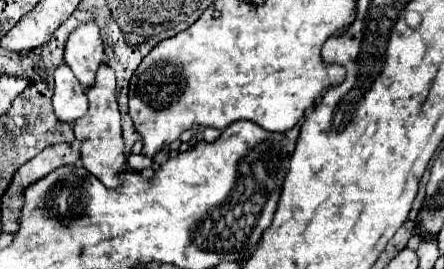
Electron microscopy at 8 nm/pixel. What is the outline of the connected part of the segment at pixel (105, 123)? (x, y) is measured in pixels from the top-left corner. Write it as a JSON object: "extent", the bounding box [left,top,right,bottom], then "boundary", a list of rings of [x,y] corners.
{"extent":[73,65,127,189],"boundary":[[[101,65],[95,85],[85,93],[89,97],[89,111],[73,125],[75,139],[81,145],[81,161],[83,167],[89,173],[93,173],[105,187],[117,189],[123,183],[121,173],[127,169],[127,157],[125,157],[123,131],[121,131],[121,113],[115,95],[115,73],[107,69],[107,65]]]}

